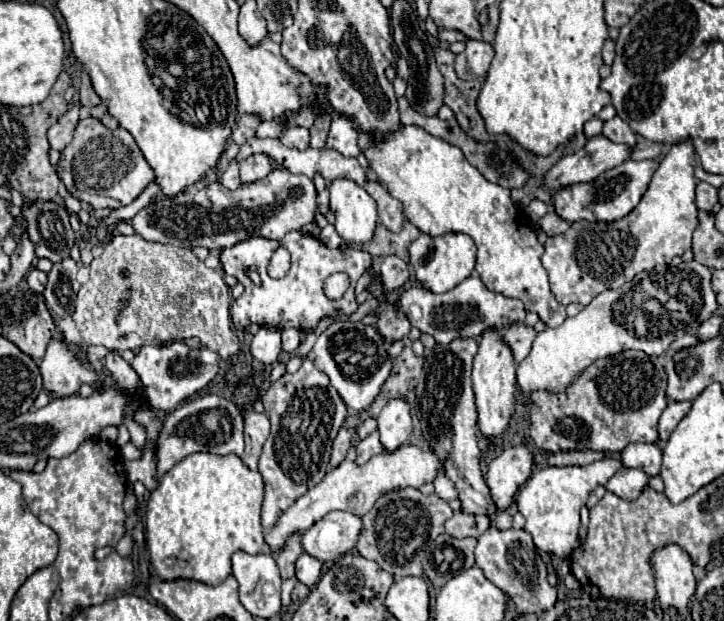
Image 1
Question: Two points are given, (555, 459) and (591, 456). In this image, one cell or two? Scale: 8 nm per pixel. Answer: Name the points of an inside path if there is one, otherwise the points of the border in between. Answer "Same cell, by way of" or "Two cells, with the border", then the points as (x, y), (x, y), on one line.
Same cell, by way of (573, 457)

